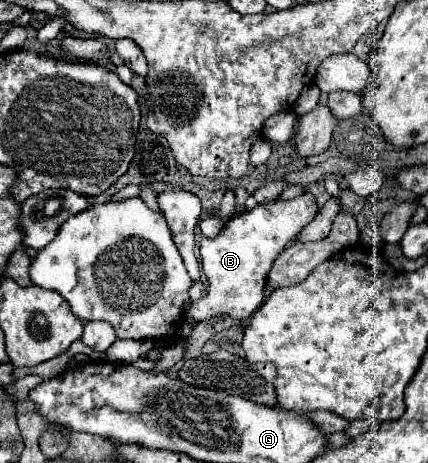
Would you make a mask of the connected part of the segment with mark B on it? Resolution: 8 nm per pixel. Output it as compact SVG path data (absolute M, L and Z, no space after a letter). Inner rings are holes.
M305 192L291 200L277 198L271 202L257 204L253 210L245 210L233 216L223 226L217 238L203 238L199 248L209 286L203 298L197 299L197 302L189 300L187 316L199 322L215 316L231 316L237 320L253 316L253 312L263 302L263 290L273 260L279 256L279 252L283 252L283 248L295 242L299 232L315 218L317 210L319 208L311 192Z

